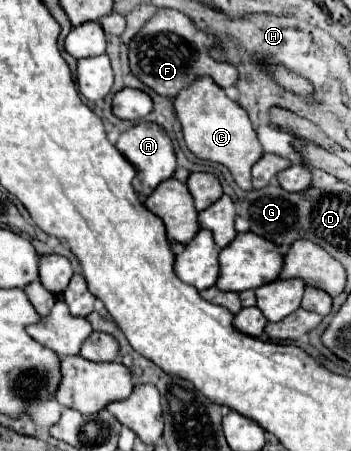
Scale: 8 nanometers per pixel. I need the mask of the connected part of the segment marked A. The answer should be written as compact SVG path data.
M140 122L140 124L134 124L130 130L122 132L118 142L116 142L116 148L136 168L138 174L134 178L134 190L142 196L152 194L154 188L160 182L172 178L172 174L176 170L176 154L174 154L174 148L172 148L172 140L166 134L166 130L158 124L154 124L154 122Z

